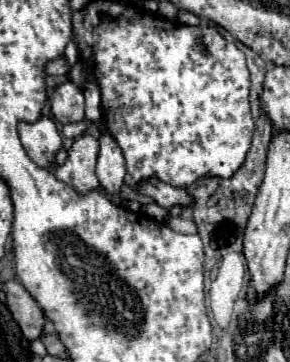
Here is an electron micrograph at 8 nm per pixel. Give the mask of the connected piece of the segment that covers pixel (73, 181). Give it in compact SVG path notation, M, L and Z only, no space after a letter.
M83 134L73 142L67 162L55 170L57 180L77 190L79 196L97 190L99 188L99 180L95 174L97 154L99 154L99 142L93 136Z

